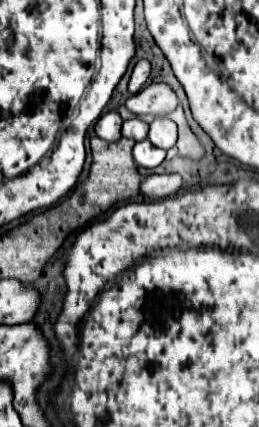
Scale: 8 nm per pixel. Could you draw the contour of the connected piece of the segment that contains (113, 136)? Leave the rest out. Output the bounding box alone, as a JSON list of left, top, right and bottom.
[96,111,122,141]

